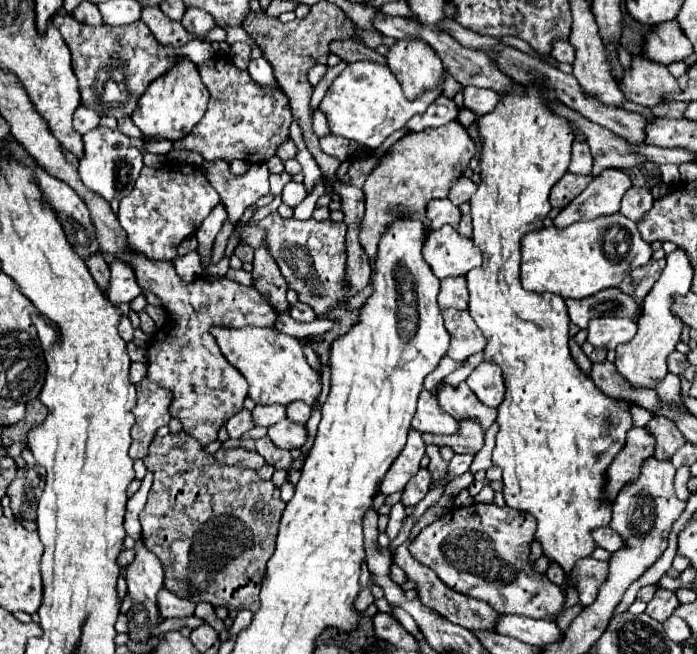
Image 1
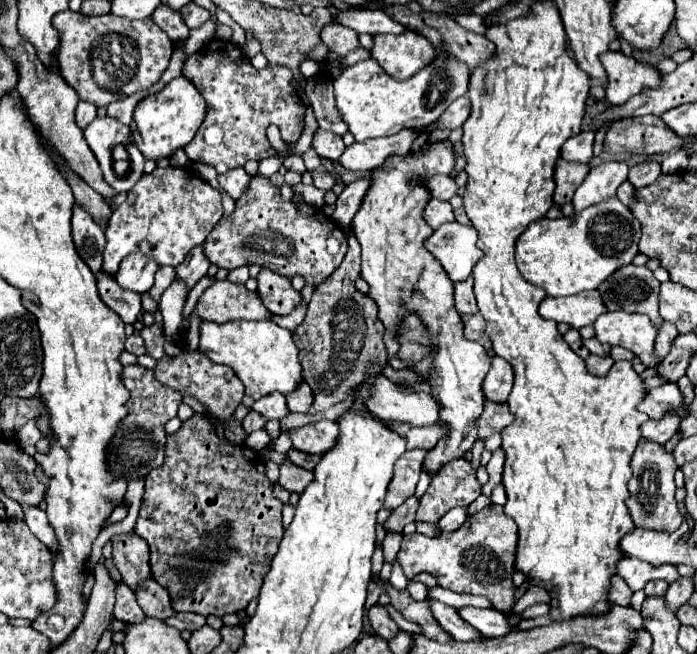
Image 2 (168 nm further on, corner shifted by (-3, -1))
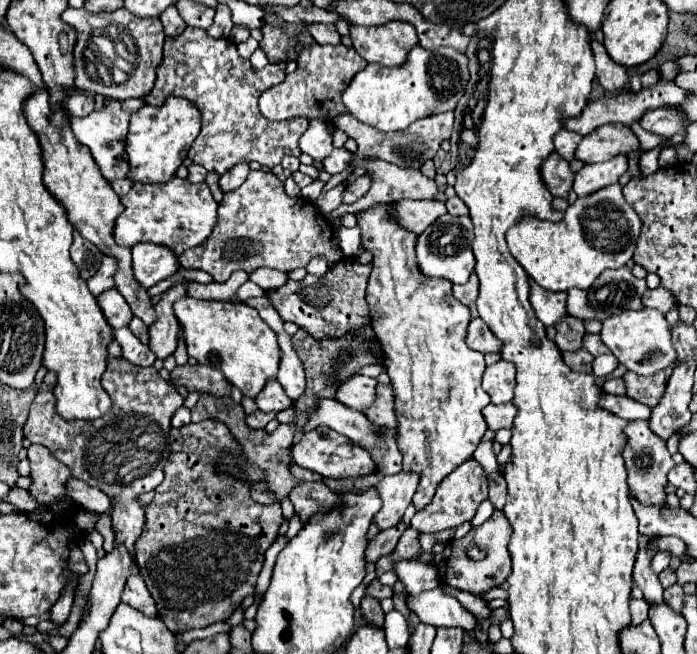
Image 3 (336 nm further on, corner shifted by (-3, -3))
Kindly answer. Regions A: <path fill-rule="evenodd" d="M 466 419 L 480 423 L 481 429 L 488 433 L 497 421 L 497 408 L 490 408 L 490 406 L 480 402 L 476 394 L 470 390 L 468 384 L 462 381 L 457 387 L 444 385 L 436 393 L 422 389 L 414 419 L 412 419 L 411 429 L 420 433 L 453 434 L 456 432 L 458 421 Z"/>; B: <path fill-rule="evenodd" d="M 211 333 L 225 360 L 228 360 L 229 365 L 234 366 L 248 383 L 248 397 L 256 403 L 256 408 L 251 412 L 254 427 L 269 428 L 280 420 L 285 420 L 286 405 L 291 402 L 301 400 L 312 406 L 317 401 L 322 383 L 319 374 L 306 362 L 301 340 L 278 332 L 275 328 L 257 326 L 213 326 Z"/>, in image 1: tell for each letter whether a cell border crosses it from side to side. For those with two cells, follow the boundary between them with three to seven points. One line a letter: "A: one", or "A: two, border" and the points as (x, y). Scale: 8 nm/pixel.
A: two, border (435, 393), (434, 395), (439, 405), (457, 421)
B: two, border (256, 405), (258, 403), (282, 403), (285, 406)

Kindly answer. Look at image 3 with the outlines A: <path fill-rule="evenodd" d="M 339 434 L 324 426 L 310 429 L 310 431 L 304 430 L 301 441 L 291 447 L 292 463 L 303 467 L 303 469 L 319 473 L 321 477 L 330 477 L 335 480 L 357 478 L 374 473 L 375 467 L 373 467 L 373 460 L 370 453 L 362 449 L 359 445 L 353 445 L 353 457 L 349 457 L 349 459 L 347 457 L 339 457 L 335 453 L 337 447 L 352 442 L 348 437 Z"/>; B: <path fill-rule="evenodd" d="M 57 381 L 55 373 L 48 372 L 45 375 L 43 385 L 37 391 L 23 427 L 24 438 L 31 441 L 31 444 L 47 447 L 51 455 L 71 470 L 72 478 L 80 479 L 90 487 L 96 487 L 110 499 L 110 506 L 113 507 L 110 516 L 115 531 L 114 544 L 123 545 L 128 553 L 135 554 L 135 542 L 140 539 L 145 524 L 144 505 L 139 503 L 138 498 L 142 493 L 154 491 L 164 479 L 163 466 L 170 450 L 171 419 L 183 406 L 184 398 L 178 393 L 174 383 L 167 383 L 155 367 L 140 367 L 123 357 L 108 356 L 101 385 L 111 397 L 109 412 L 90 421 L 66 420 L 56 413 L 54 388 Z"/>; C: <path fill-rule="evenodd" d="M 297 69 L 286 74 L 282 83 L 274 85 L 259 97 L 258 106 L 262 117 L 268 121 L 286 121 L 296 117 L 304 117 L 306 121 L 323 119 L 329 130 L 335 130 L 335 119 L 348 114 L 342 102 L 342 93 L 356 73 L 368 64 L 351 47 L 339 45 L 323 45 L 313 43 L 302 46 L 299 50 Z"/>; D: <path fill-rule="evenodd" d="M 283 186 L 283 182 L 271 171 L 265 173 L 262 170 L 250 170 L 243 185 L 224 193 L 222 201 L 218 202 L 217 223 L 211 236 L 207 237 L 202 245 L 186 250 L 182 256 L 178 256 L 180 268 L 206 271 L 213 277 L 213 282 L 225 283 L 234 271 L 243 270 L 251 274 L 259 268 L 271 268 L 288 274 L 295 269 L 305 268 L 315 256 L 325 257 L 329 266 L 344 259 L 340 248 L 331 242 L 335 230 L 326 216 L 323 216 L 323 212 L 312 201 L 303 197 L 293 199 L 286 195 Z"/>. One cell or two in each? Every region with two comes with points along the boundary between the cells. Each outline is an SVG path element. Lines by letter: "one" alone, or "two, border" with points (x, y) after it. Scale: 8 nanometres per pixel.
A: one
B: one
C: one
D: one

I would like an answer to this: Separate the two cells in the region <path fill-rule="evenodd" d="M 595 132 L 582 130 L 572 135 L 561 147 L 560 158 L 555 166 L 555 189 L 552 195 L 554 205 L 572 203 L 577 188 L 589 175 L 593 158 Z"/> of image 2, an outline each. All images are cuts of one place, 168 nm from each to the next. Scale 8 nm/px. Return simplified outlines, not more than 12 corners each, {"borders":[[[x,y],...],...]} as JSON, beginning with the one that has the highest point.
{"borders":[[[582,130],[561,147],[567,162],[593,165],[595,132]],[[559,158],[554,205],[572,203],[589,175],[590,164]]]}

